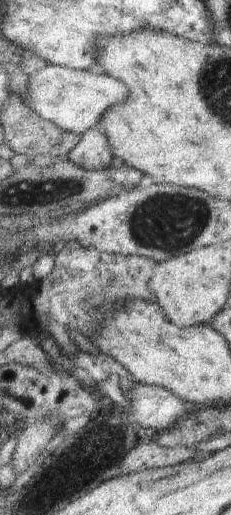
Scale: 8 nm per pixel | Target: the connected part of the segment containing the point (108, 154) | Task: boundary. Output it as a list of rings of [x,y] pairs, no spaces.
[[[100,127],[82,135],[80,143],[70,151],[67,159],[87,170],[105,170],[112,165],[112,149]]]

